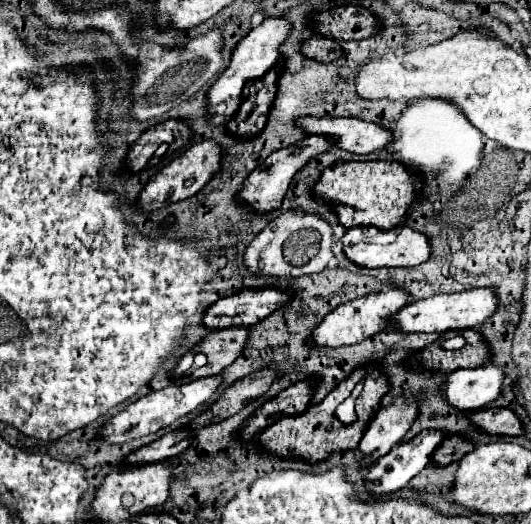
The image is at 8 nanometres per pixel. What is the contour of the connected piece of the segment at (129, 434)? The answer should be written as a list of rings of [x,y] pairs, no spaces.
[[[219,374],[219,376],[211,376],[211,378],[199,378],[199,380],[193,380],[193,382],[187,382],[187,384],[179,384],[179,386],[173,384],[173,386],[161,388],[157,392],[149,392],[147,396],[139,398],[137,402],[129,404],[125,410],[121,410],[117,416],[113,416],[107,422],[107,426],[99,432],[99,436],[105,438],[111,444],[123,444],[123,442],[129,442],[129,440],[135,440],[135,438],[149,436],[153,432],[173,424],[181,416],[193,412],[201,404],[205,404],[217,392],[221,382],[223,382],[223,376]]]

